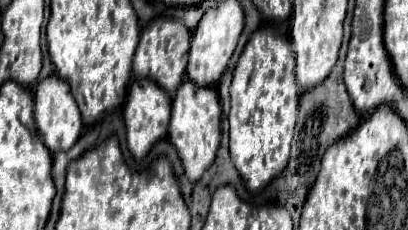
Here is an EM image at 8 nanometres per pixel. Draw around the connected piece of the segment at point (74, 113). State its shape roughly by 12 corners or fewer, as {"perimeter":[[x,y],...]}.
{"perimeter":[[58,75],[38,83],[34,119],[52,153],[82,133],[70,87]]}

